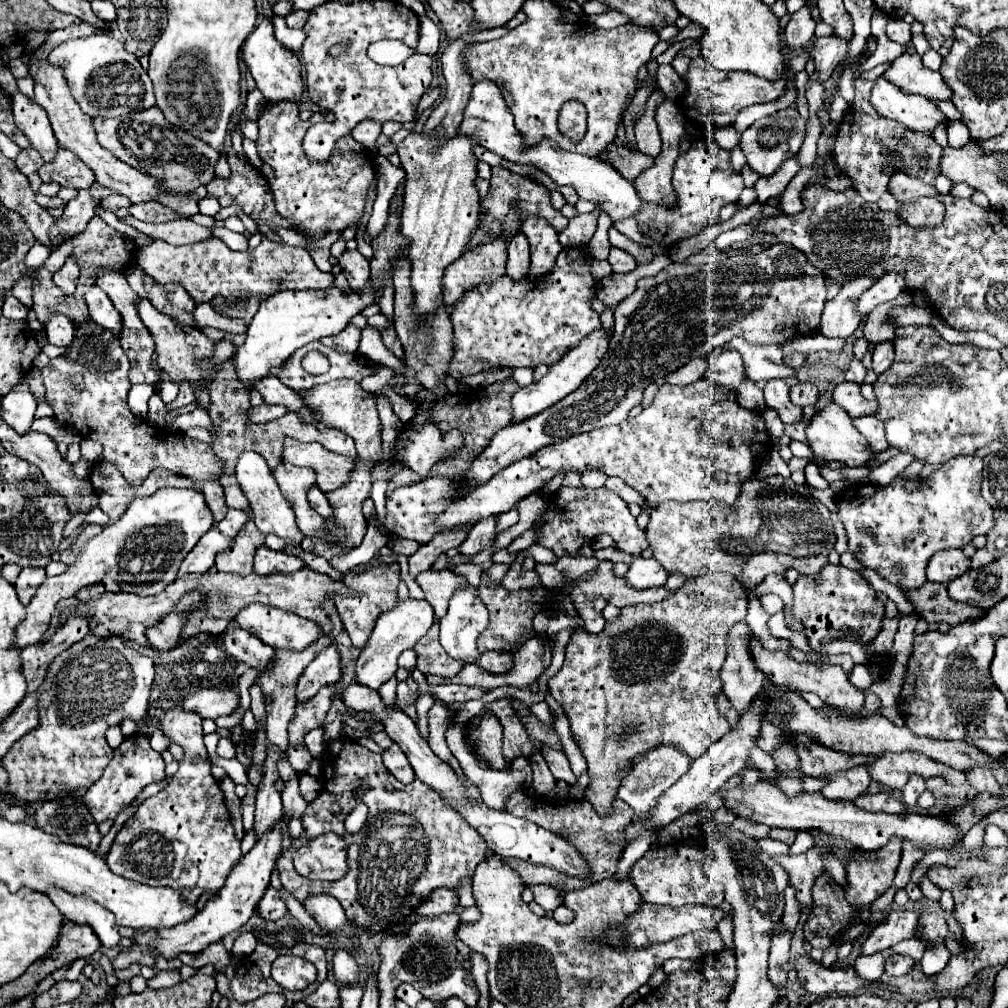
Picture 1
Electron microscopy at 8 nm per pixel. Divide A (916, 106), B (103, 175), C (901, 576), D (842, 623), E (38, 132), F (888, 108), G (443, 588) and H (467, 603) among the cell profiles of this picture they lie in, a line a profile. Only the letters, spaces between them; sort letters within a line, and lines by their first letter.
A F
B
C
D
E
G
H

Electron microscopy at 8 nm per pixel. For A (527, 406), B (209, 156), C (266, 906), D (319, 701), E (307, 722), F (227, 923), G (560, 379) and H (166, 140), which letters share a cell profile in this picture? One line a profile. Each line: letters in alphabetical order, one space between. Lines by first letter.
A G
B H
C
D E
F

